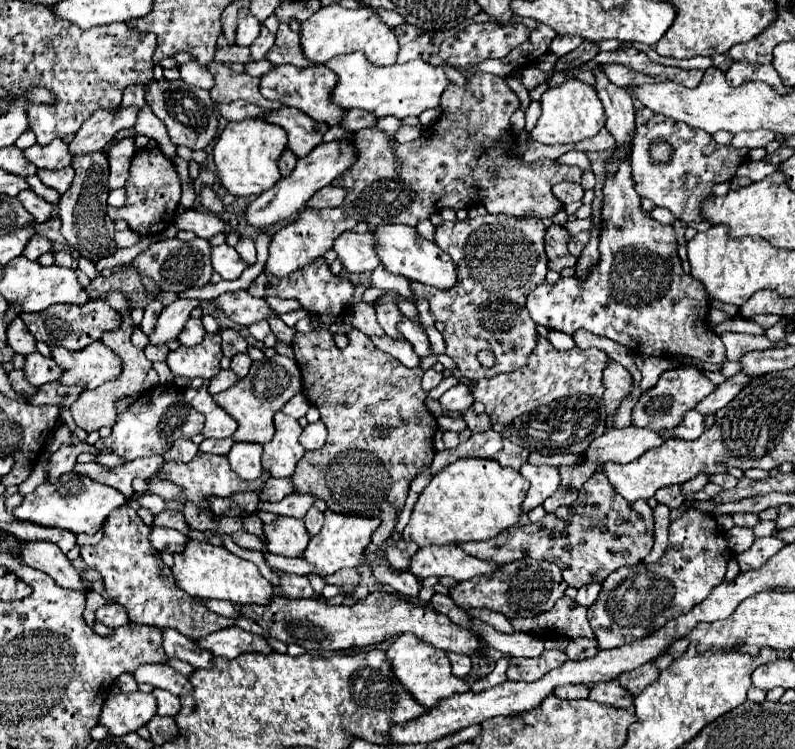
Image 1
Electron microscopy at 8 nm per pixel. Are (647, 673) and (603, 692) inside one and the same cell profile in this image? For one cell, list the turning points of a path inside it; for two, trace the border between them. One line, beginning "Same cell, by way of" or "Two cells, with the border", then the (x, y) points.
Two cells, with the border (616, 680), (616, 682), (618, 682), (618, 684), (620, 684), (620, 686), (624, 688), (624, 690), (629, 691), (629, 693), (632, 696), (634, 696)

